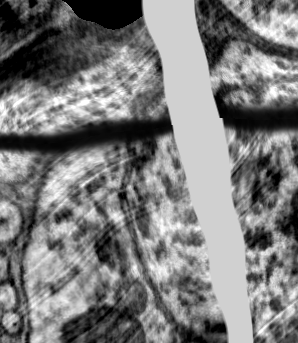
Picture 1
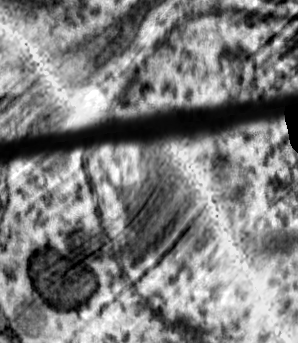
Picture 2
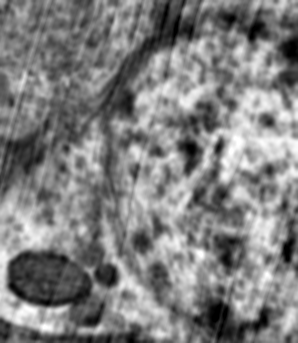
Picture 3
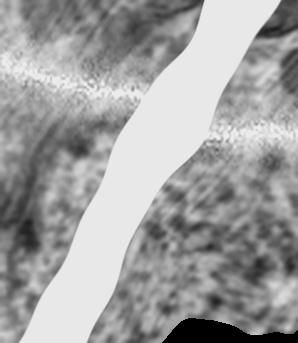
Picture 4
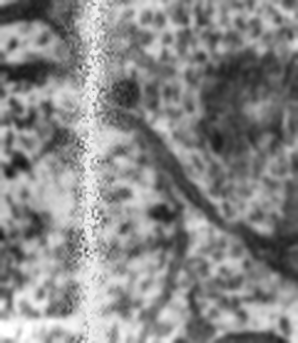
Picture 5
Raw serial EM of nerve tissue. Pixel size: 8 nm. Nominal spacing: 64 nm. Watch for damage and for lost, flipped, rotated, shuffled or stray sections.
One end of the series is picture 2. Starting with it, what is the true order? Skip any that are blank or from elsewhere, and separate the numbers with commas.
2, 1, 4, 3, 5

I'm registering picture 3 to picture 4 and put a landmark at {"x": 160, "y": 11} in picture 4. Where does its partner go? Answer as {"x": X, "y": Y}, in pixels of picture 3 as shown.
{"x": 0, "y": 176}

